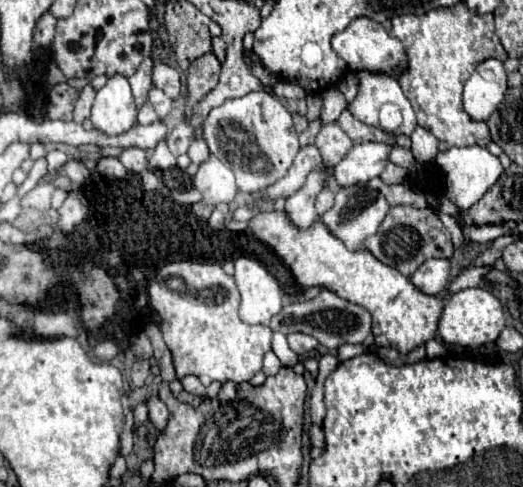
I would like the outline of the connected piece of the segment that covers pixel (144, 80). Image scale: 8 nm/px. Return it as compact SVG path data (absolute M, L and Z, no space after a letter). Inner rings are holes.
M145 58L139 66L139 70L129 78L129 84L133 88L133 96L135 96L135 104L137 108L143 104L147 92L151 90L151 68L153 68L153 60L151 58Z

